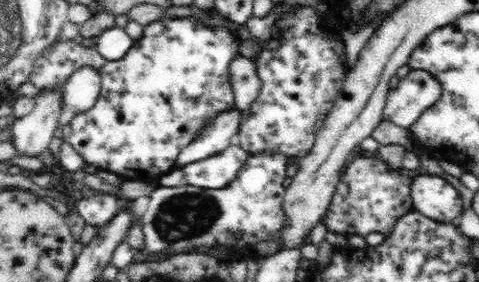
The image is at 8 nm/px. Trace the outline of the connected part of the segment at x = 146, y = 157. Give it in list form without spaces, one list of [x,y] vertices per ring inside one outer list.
[[[162,18],[145,25],[141,38],[134,42],[122,59],[116,61],[102,57],[93,46],[86,48],[73,39],[59,41],[57,38],[36,59],[28,81],[39,89],[48,89],[54,83],[65,83],[78,67],[89,65],[96,69],[101,75],[100,97],[92,109],[79,113],[67,126],[63,126],[62,139],[66,141],[66,147],[74,148],[83,157],[86,164],[102,165],[101,170],[118,173],[128,180],[153,183],[176,168],[179,151],[202,133],[210,119],[220,111],[235,108],[228,65],[236,55],[238,39],[228,28],[210,28],[194,18]]]

